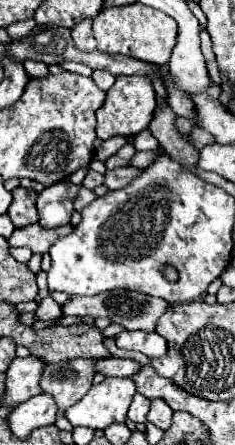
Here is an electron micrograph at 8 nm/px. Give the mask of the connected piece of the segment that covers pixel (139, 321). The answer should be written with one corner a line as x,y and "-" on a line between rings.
111,290
109,294
97,294
93,298
77,298
77,296
69,296
69,300
61,306
65,316
107,316
111,318
115,324
125,326
125,330
147,330
147,332
155,332
155,322
159,320
159,316
169,308
169,304
161,298
155,296
147,296
141,292
131,292
131,290

